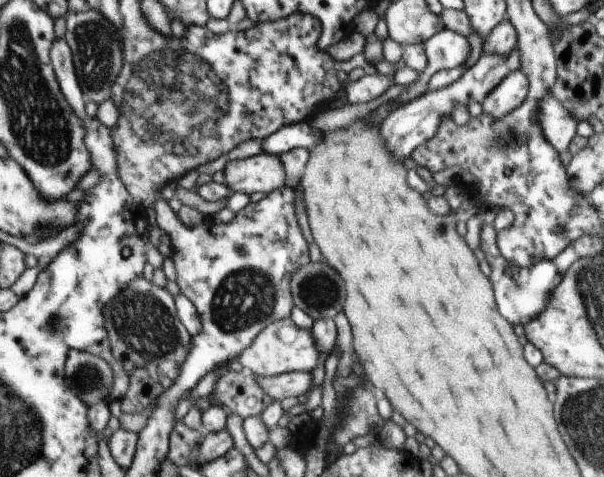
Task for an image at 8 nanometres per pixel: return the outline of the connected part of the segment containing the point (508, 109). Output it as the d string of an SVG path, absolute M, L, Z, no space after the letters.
M520 69L508 73L481 101L483 113L494 120L511 113L528 95L528 78Z

